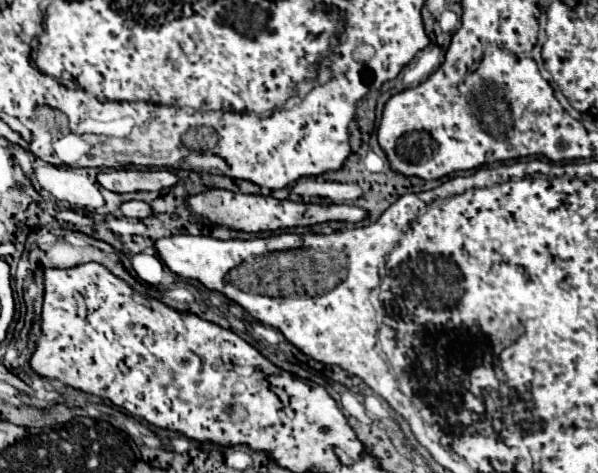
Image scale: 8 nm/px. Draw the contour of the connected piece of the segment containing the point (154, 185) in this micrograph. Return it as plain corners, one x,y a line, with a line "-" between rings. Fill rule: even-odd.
112,168
102,170
98,176
98,184
110,192
140,192
140,190
162,190
168,186
176,186
180,178
170,170
126,170

